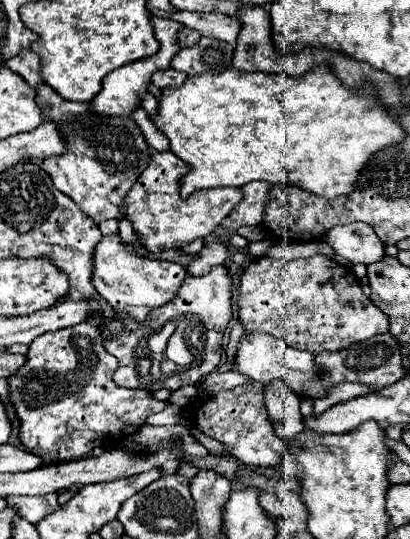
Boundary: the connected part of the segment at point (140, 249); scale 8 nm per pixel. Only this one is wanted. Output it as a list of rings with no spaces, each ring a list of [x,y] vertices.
[[[127,218],[119,220],[119,235],[122,241],[130,244],[138,255],[144,256],[147,253],[147,250],[138,242],[132,224]]]

